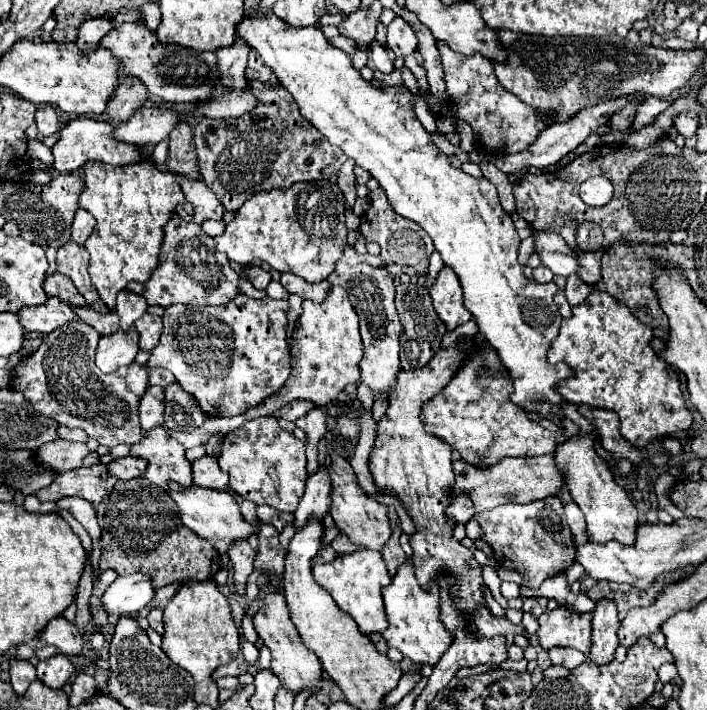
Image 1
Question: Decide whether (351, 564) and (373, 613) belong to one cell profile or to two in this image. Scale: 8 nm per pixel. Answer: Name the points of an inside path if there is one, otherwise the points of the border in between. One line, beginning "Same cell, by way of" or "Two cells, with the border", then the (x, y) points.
Same cell, by way of (359, 577)

